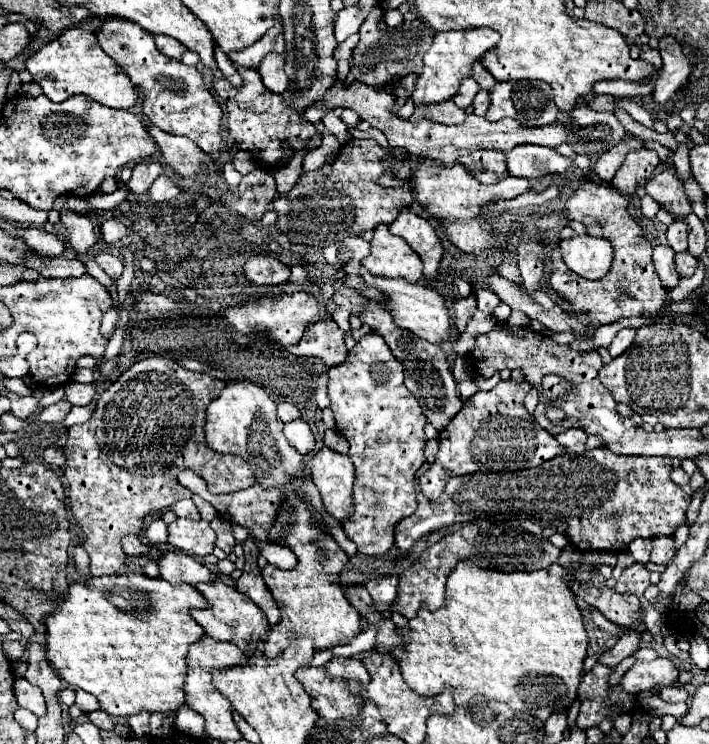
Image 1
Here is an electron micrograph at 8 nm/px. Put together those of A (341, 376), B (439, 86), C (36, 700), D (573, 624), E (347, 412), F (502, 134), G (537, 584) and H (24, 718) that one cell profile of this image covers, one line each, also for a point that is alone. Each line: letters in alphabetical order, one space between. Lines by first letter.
A E
B
C
D G
F
H

